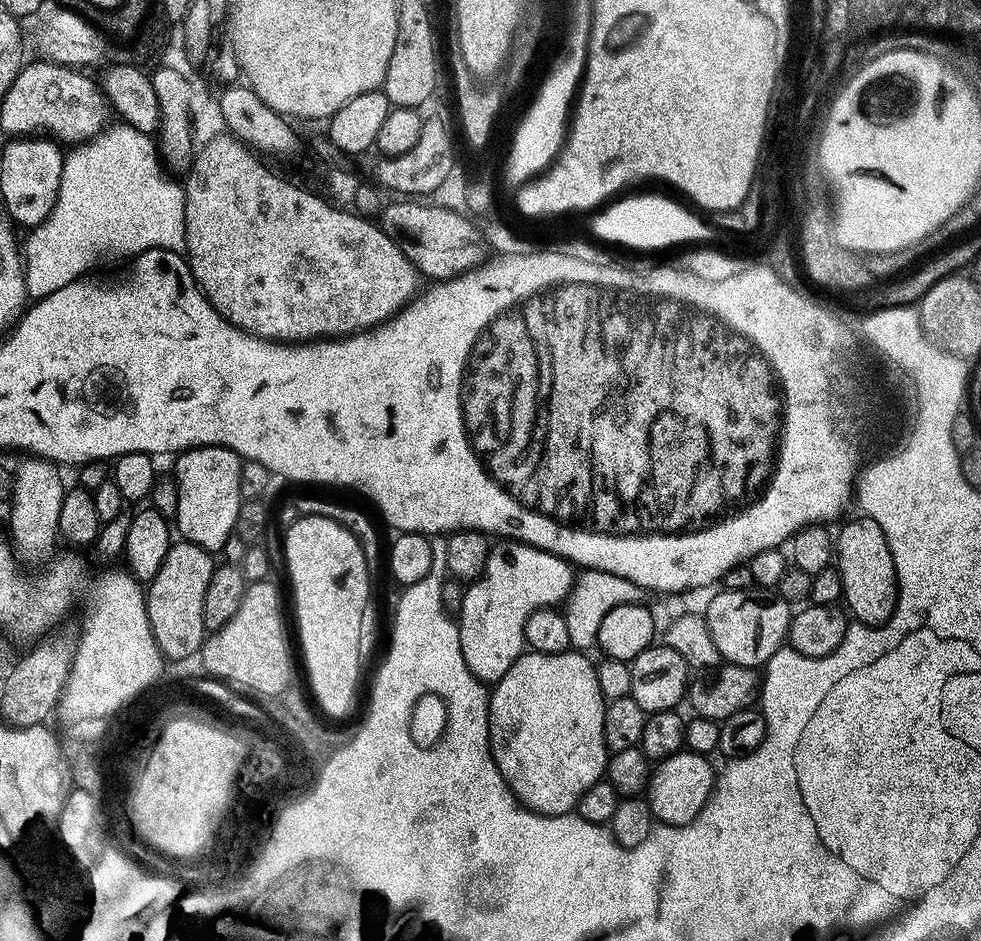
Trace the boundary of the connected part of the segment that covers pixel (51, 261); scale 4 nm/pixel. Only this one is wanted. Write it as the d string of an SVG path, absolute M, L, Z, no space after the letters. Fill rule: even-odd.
M114 122L107 125L104 130L87 142L71 147L66 153L62 168L62 178L59 179L59 188L53 200L49 212L44 219L28 236L26 242L22 244L22 263L24 265L24 277L26 278L26 288L29 299L40 302L52 296L63 286L78 277L85 275L100 258L110 254L131 258L148 251L167 251L173 254L183 253L185 248L185 192L181 183L176 184L169 175L164 176L165 171L162 159L159 155L155 139L148 136L143 129L131 127L123 122Z

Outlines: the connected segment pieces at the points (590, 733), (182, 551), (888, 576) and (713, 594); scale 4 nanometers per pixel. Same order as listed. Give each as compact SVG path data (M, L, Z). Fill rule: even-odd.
M565 646L553 652L521 651L510 666L510 670L506 670L506 674L502 674L502 678L494 685L490 692L492 737L494 738L496 753L502 762L502 770L506 774L508 781L514 786L517 794L530 806L538 809L539 812L549 812L555 816L565 816L568 812L581 811L587 796L590 795L590 790L594 790L594 786L602 786L602 782L612 779L612 771L616 765L618 753L610 742L610 726L608 725L608 705L610 702L606 698L606 694L602 694L602 686L598 686L597 661L595 659L591 660L588 655L589 653L585 649L573 648L571 646Z
M169 542L162 550L162 558L154 564L154 570L143 577L144 609L152 637L166 654L187 653L196 643L202 631L201 601L204 599L206 581L209 578L205 553L183 542Z
M856 518L839 533L839 536L838 571L844 591L842 604L843 607L848 607L847 615L857 620L863 628L879 630L887 627L889 621L896 616L900 591L898 574L894 570L890 550L882 538L882 530L878 530L878 526L874 526L874 522L870 519Z
M713 590L703 597L704 605L698 608L698 613L721 665L756 670L760 668L759 664L767 665L780 648L780 631L786 616L780 613L781 605L772 604L768 596L771 595L760 590Z

